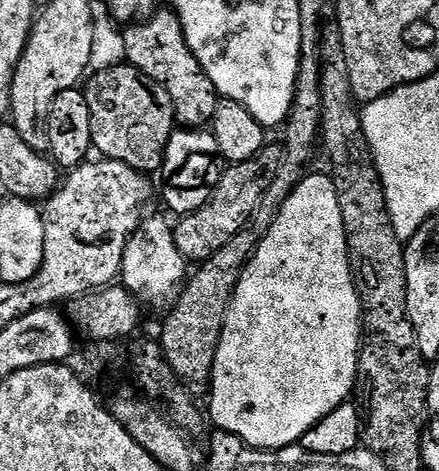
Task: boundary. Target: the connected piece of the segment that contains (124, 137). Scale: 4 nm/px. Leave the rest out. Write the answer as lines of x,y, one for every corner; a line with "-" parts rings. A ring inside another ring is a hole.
121,65
122,67
106,67
103,71
95,70
93,74
89,76
88,82
84,87
84,94
86,96
86,100
88,101
88,113
92,117
92,147
95,152
99,151
99,156
105,157
107,159
115,159
116,161
120,161
124,165
128,165
132,169
136,169
137,171
141,171
143,173
151,173
150,171
157,172
159,167
162,164
162,161
165,157
166,147
169,144
170,136
176,130
176,112
174,110
174,102
172,101
172,97
166,92
164,88
162,88
158,82
152,78
150,75
144,74
139,68
132,67
129,65

